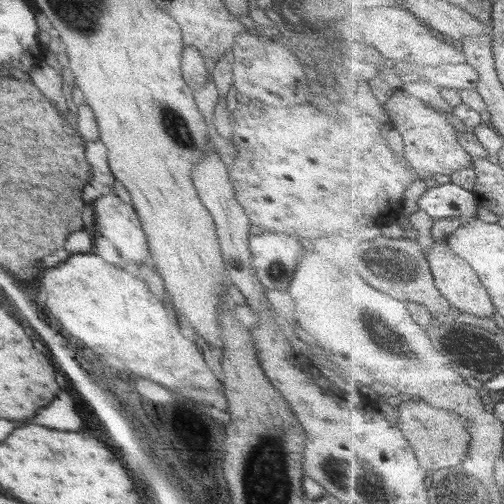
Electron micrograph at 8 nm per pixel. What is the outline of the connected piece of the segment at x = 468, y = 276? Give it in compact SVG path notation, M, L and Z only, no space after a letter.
M434 239L431 251L427 253L426 257L431 264L436 287L453 307L457 307L457 309L463 313L493 318L496 306L490 292L479 278L477 271L471 267L471 263L457 255L457 253L449 247L447 239Z

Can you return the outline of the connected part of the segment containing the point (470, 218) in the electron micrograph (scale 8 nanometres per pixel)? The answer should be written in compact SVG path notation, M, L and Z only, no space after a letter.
M453 182L427 188L418 200L421 210L433 219L459 218L461 224L473 223L477 219L479 201L473 191L465 190Z

